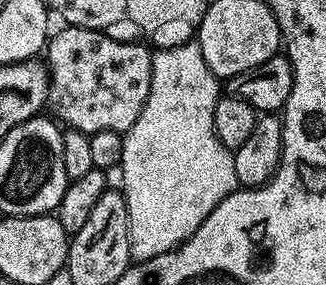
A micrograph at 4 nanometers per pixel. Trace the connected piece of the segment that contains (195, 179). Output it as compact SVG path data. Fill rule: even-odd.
M199 43L176 44L173 48L164 48L161 52L158 50L152 52L150 94L146 98L146 106L142 106L142 114L138 114L138 122L134 122L134 126L130 126L130 130L123 133L122 158L118 165L118 173L120 172L121 178L124 179L122 191L128 207L128 241L130 242L133 261L139 262L158 258L162 254L174 250L179 244L185 244L198 230L198 226L202 226L202 222L210 214L210 210L214 210L214 206L218 206L218 202L222 202L222 198L226 198L230 193L237 191L238 185L234 174L234 158L232 157L233 149L222 146L222 142L217 138L214 130L214 106L220 100L221 95L221 81L210 70L210 66L206 66Z

